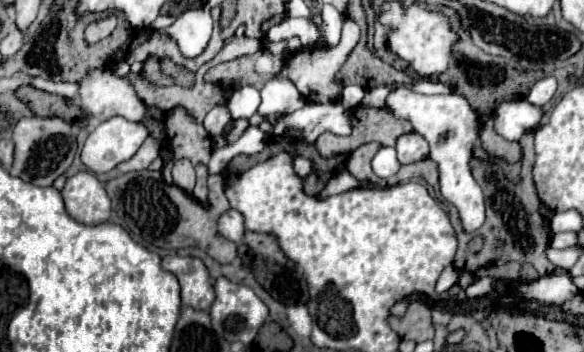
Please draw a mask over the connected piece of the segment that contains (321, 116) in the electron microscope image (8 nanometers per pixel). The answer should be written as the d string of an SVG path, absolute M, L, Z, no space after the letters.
M309 102L303 108L282 117L268 135L282 136L289 128L301 130L306 143L314 143L316 137L326 131L343 136L352 132L349 113L340 102Z

